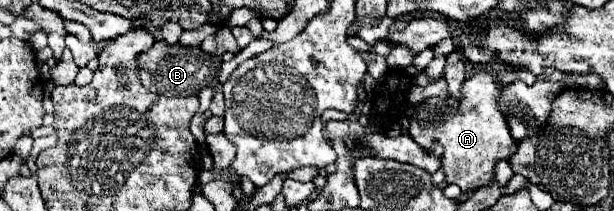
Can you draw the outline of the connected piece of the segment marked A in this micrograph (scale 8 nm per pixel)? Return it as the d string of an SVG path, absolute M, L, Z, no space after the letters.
M474 74L462 86L464 98L458 102L458 114L450 116L446 110L446 102L440 98L430 98L420 106L414 106L414 116L410 120L410 136L422 148L430 150L432 138L436 138L444 146L442 154L442 170L446 172L446 182L460 186L460 190L470 190L476 186L488 186L494 180L494 166L498 160L510 158L516 150L516 140L508 130L506 116L498 108L500 98L500 82L494 74Z

